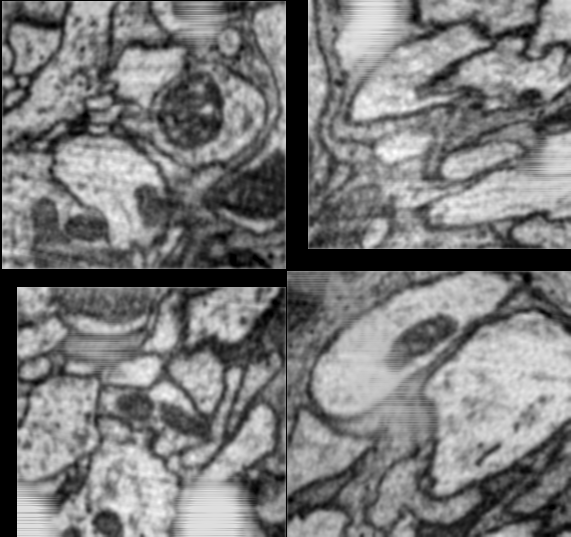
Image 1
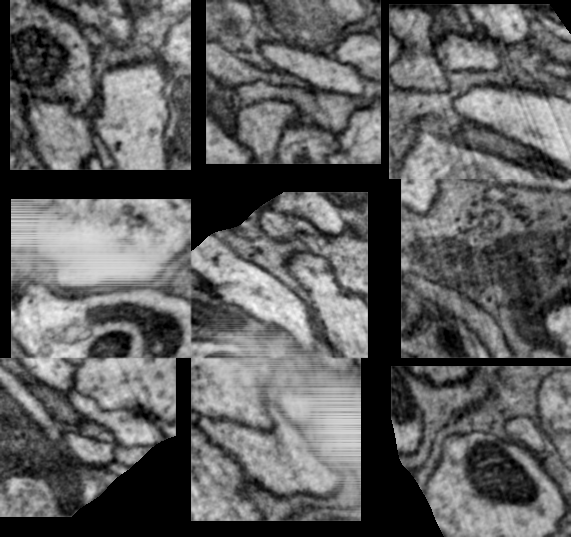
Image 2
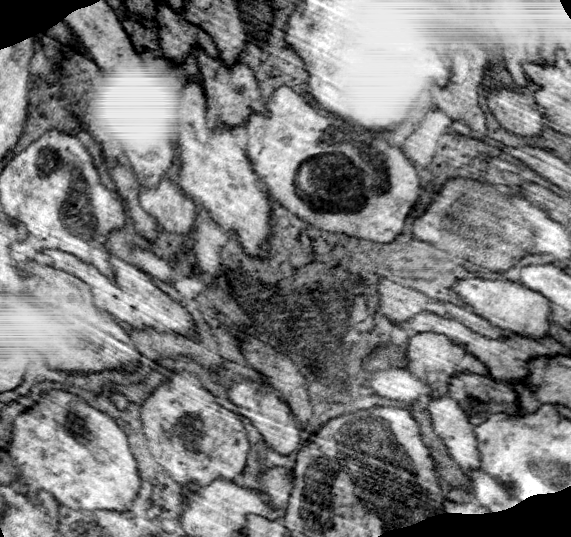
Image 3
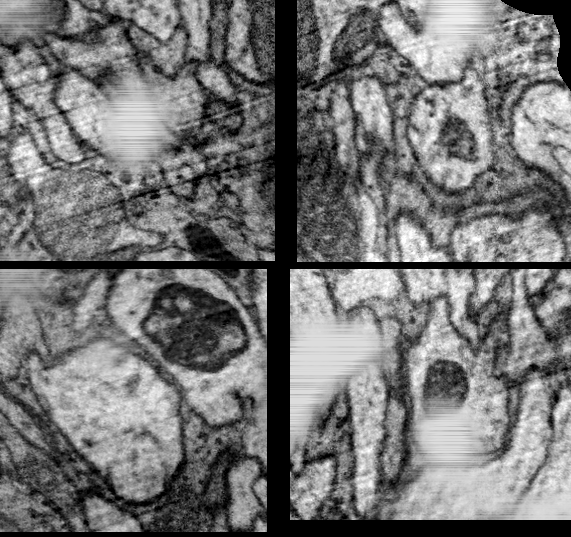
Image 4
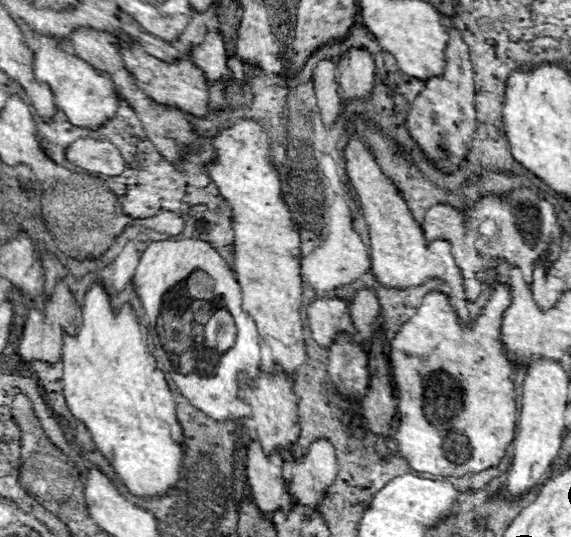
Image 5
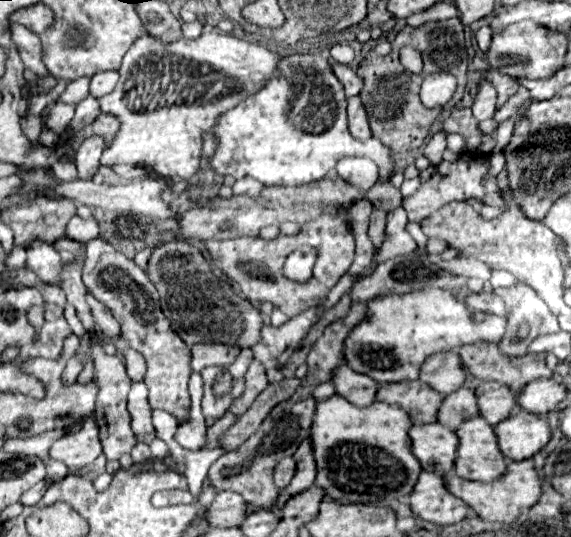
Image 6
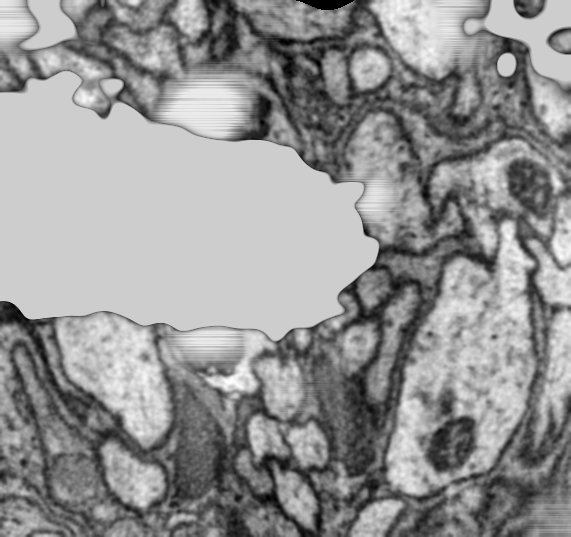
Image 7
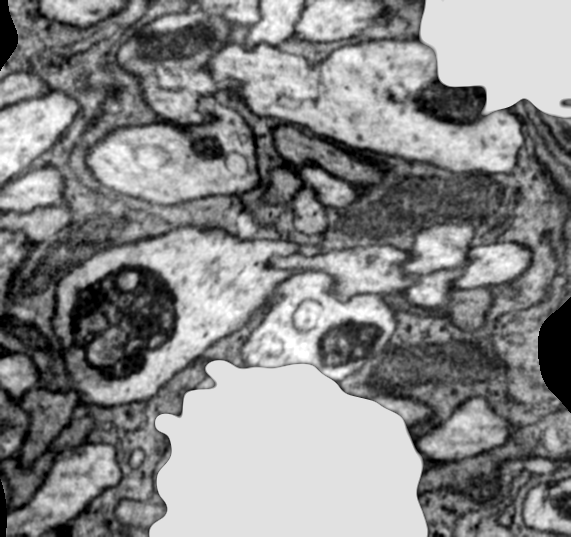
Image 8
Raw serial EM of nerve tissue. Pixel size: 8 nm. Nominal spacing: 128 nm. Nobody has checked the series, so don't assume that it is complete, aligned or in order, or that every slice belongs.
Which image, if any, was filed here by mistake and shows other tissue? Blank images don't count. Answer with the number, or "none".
6

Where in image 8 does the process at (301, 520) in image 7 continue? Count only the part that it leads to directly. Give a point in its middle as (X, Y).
(498, 262)

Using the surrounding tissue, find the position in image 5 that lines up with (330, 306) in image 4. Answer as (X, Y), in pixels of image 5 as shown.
(296, 307)

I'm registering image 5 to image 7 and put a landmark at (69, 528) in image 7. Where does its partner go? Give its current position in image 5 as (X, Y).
(42, 517)

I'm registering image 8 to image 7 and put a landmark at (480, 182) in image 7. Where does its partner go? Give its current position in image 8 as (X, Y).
(211, 80)

